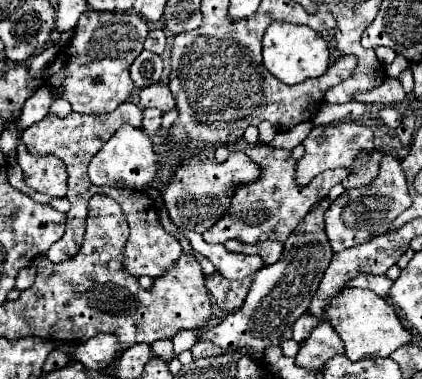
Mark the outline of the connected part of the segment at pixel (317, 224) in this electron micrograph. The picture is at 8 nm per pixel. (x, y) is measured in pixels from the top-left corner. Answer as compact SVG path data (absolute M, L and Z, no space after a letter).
M325 198L313 210L309 210L309 214L287 238L281 258L273 266L265 266L265 270L259 270L255 274L243 306L239 310L229 312L229 316L225 316L221 324L207 326L205 330L201 330L197 334L197 340L209 340L225 352L233 348L249 348L255 350L255 358L259 360L263 348L281 344L283 340L291 338L293 322L307 310L333 256L333 250L325 238L323 220L325 210L329 206L331 202Z

